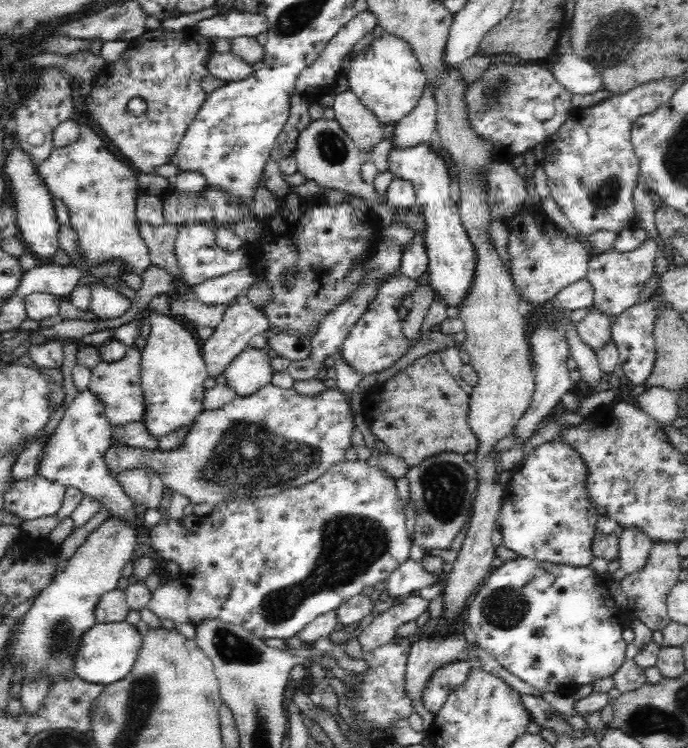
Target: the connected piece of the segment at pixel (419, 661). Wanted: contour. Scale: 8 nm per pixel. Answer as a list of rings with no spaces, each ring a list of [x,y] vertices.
[[[436,634],[427,639],[419,640],[412,643],[412,650],[408,654],[406,660],[406,672],[404,672],[404,693],[407,694],[408,699],[412,702],[413,712],[420,715],[426,732],[433,725],[435,715],[426,710],[423,705],[423,694],[425,686],[431,677],[431,674],[440,666],[447,665],[452,661],[469,661],[470,660],[470,645],[465,639],[465,635],[452,634],[446,638]]]

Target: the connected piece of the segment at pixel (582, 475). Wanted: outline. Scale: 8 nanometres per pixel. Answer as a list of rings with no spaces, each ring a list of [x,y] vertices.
[[[546,442],[521,462],[514,470],[514,477],[505,486],[504,504],[497,516],[500,524],[502,544],[512,550],[518,557],[546,561],[552,564],[571,566],[590,566],[592,554],[592,538],[595,533],[594,524],[599,518],[588,490],[584,490],[587,478],[587,466],[571,446],[562,442]]]

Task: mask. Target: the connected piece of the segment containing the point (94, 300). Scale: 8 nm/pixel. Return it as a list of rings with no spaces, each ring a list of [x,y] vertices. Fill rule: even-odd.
[[[99,282],[91,284],[91,300],[86,312],[92,314],[92,320],[100,322],[118,318],[130,307],[128,298],[112,288]]]

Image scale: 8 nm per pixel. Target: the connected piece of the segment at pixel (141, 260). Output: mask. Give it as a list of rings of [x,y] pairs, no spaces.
[[[81,125],[79,131],[76,142],[65,147],[52,148],[48,158],[37,165],[37,171],[53,198],[59,198],[66,204],[70,222],[80,239],[79,252],[85,256],[85,260],[90,260],[89,268],[99,265],[104,260],[125,260],[131,272],[140,276],[151,265],[151,258],[141,232],[136,227],[136,192],[140,190],[136,184],[134,170],[124,162],[116,160],[116,156],[106,148],[106,144],[98,138],[98,134],[90,126]]]

